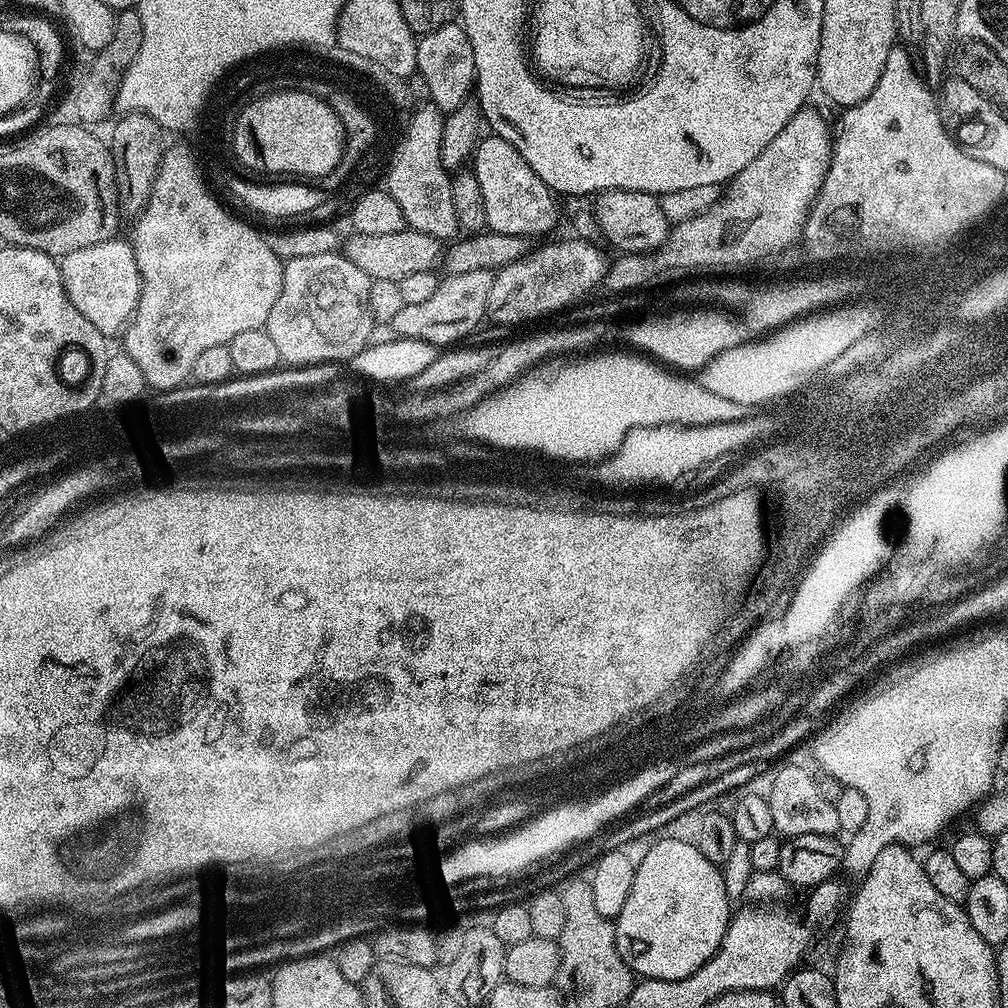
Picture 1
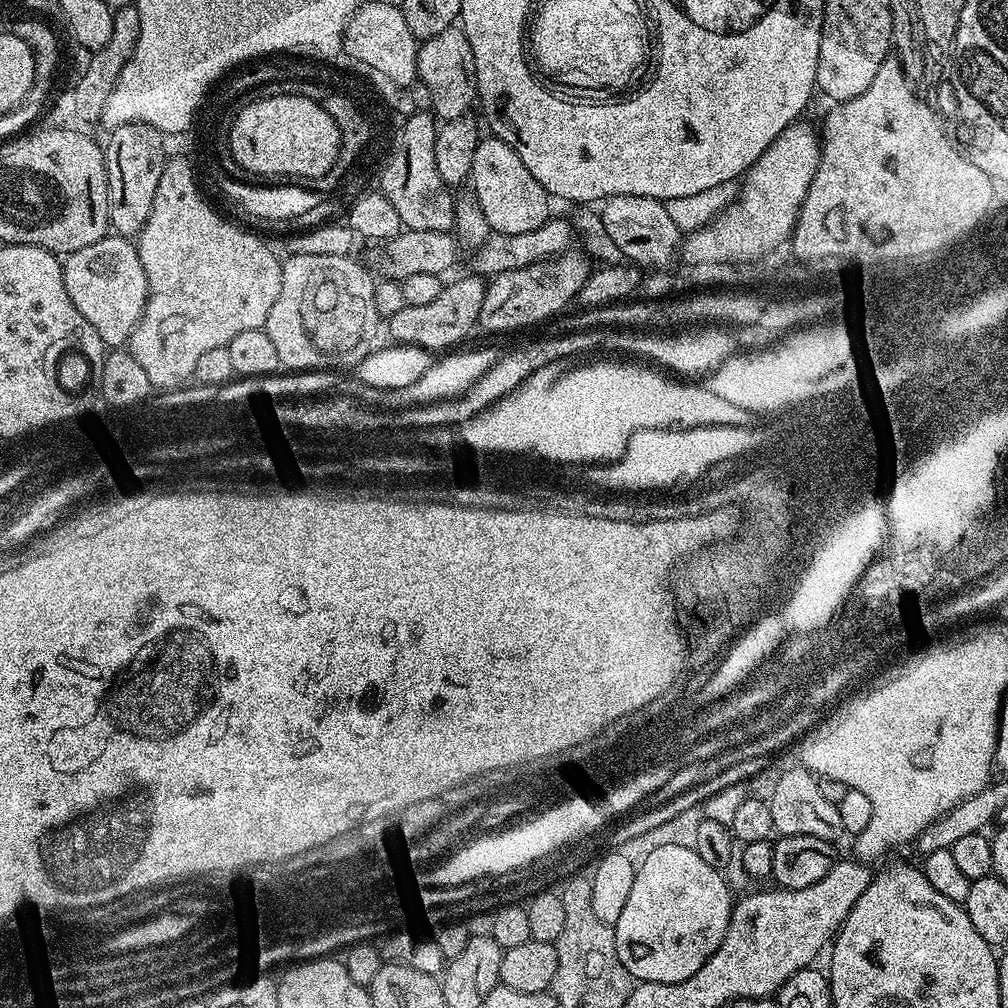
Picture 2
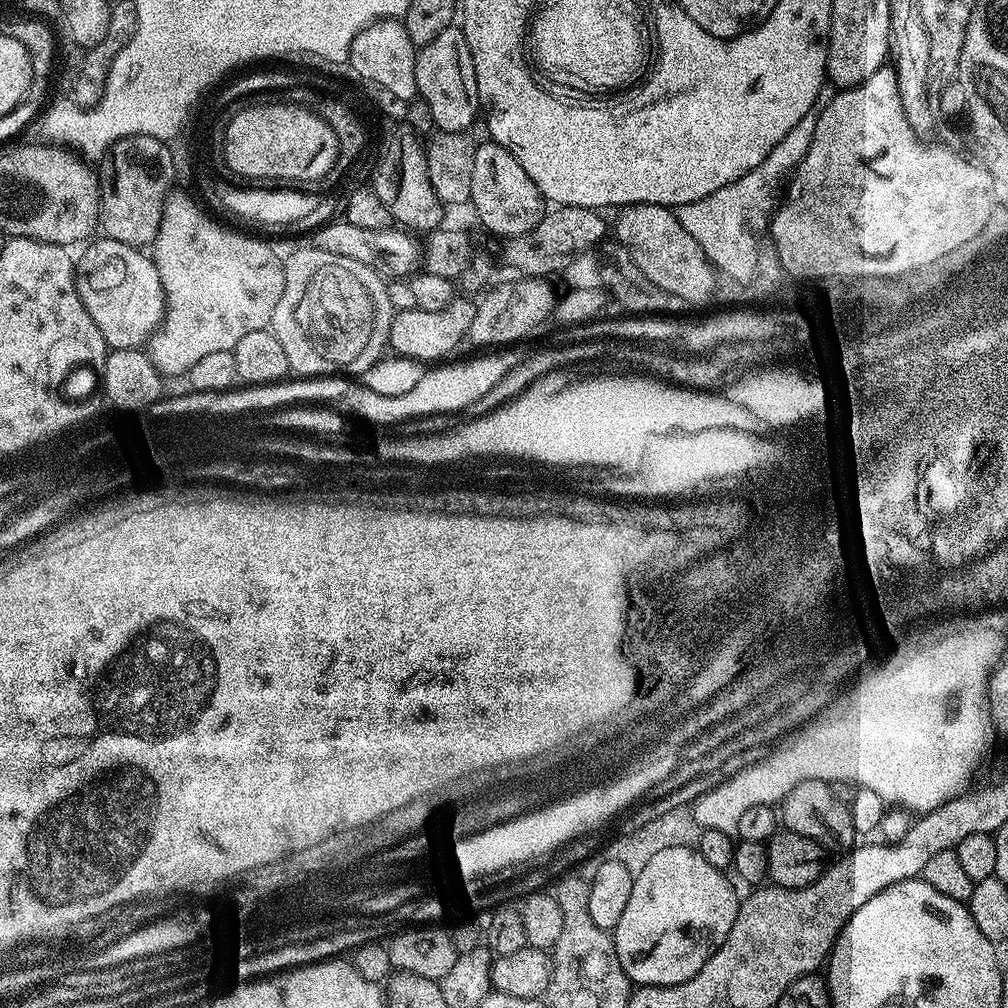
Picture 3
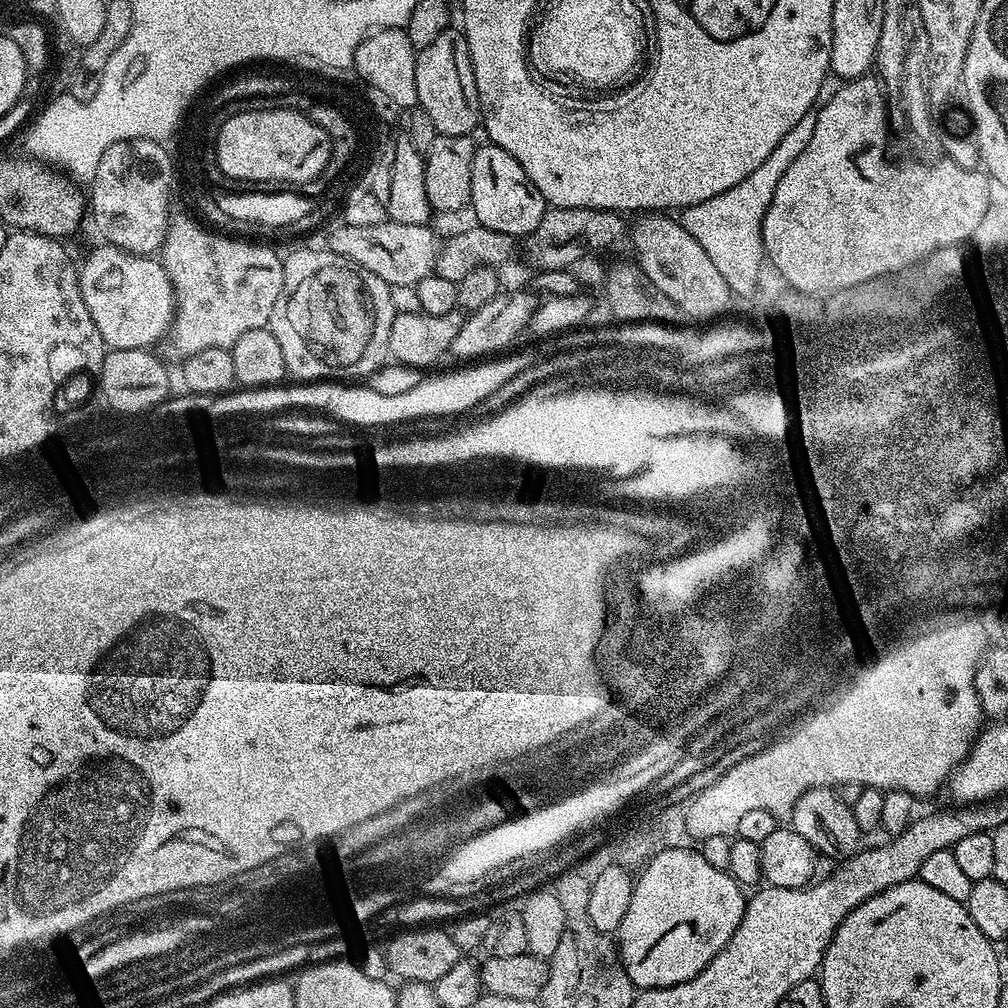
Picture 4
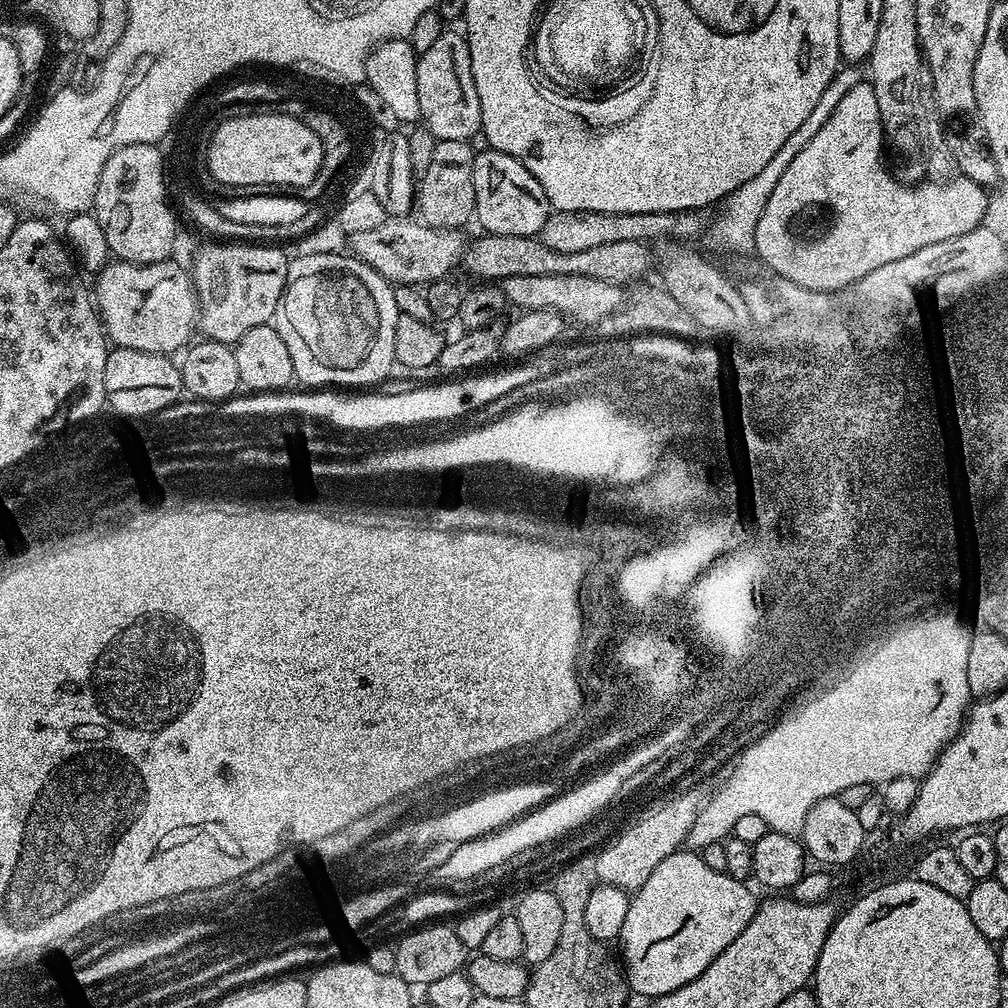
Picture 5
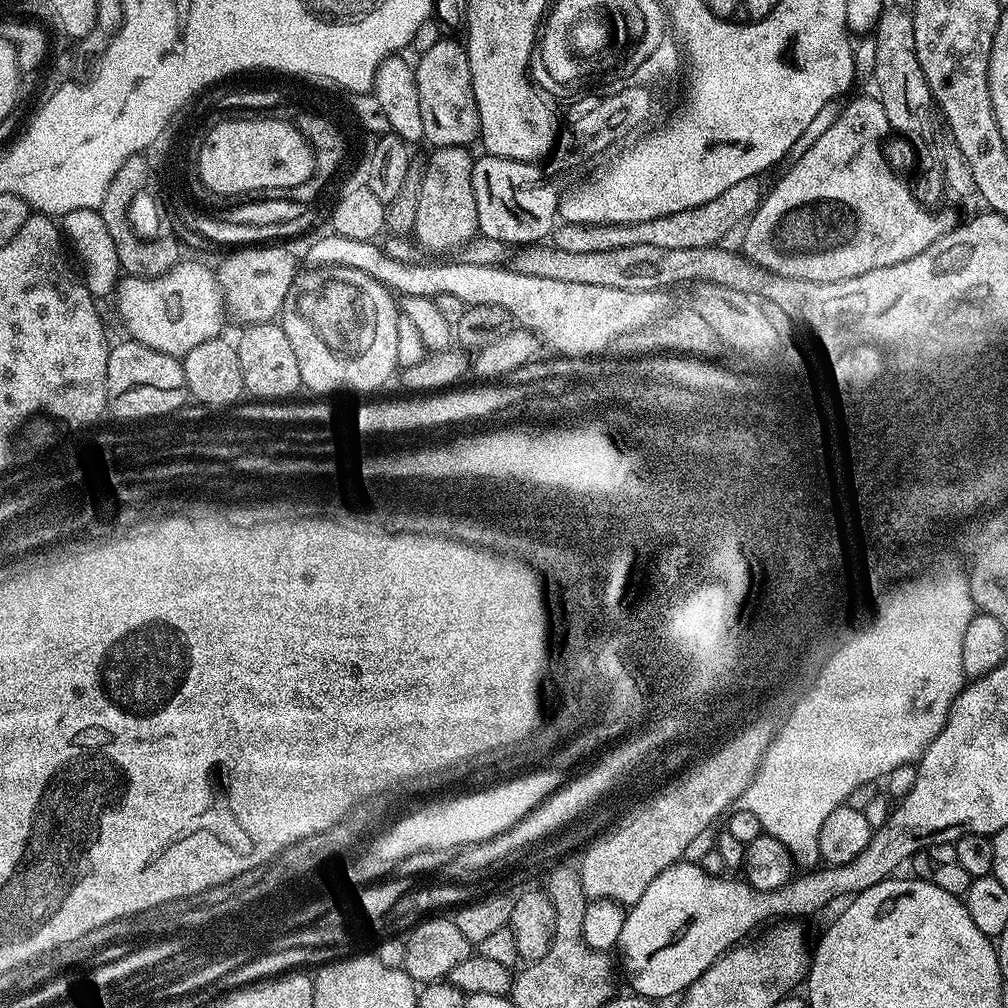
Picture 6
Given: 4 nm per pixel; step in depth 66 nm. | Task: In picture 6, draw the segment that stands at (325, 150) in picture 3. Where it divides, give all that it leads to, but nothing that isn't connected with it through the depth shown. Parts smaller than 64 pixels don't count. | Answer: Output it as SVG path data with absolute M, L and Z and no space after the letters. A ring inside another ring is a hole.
M227 118L221 119L221 124L216 124L212 129L203 133L200 141L200 157L197 166L200 183L205 189L217 192L220 196L236 196L232 198L244 198L247 192L264 194L269 190L278 188L293 188L306 178L312 176L312 170L316 166L316 158L312 155L312 148L307 138L296 129L295 123L286 121L236 121Z

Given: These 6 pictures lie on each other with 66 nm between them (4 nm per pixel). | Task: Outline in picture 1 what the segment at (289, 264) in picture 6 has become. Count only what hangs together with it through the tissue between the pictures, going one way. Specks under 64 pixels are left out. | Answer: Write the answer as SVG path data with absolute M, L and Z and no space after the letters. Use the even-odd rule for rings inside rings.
M183 148L168 153L156 182L155 195L143 219L134 223L130 243L140 271L140 301L123 329L123 351L142 370L149 389L179 388L191 377L194 361L210 346L229 344L242 330L264 328L282 290L285 261L270 250L263 235L243 220L236 223L220 211L200 184Z

